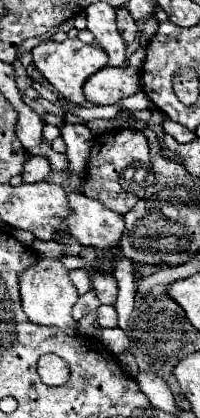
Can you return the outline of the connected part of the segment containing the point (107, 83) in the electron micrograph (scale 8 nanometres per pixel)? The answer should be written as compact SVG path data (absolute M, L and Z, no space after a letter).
M104 67L84 85L84 95L94 105L112 105L142 91L142 67Z

